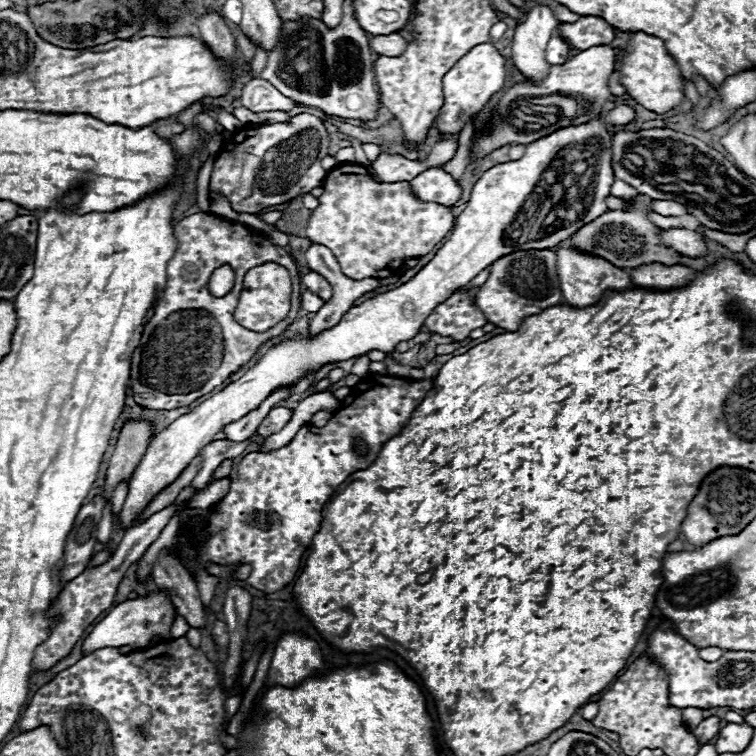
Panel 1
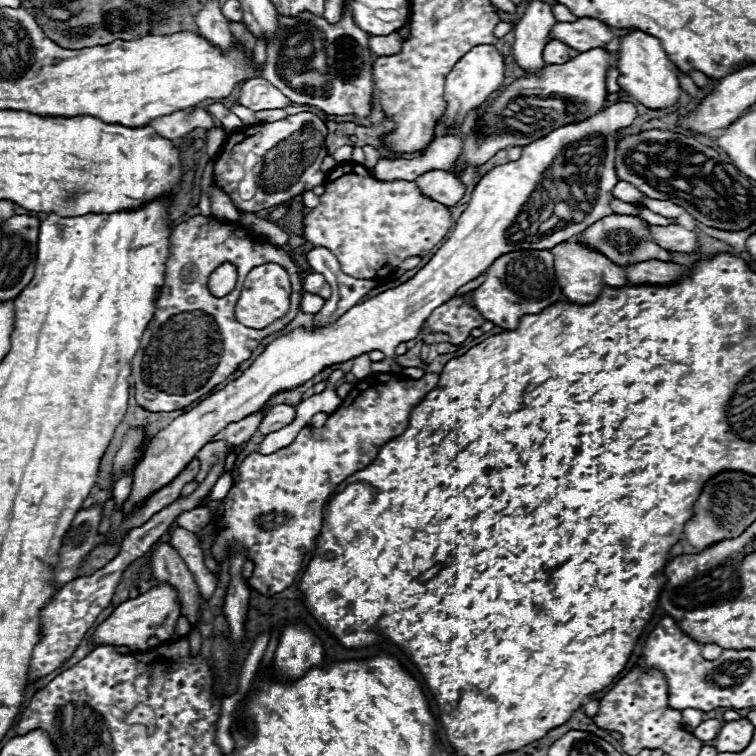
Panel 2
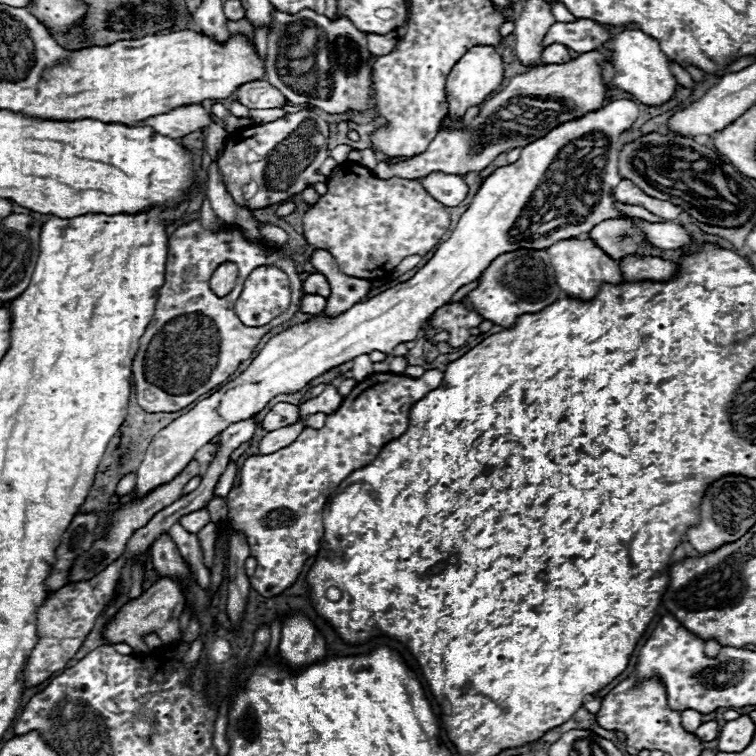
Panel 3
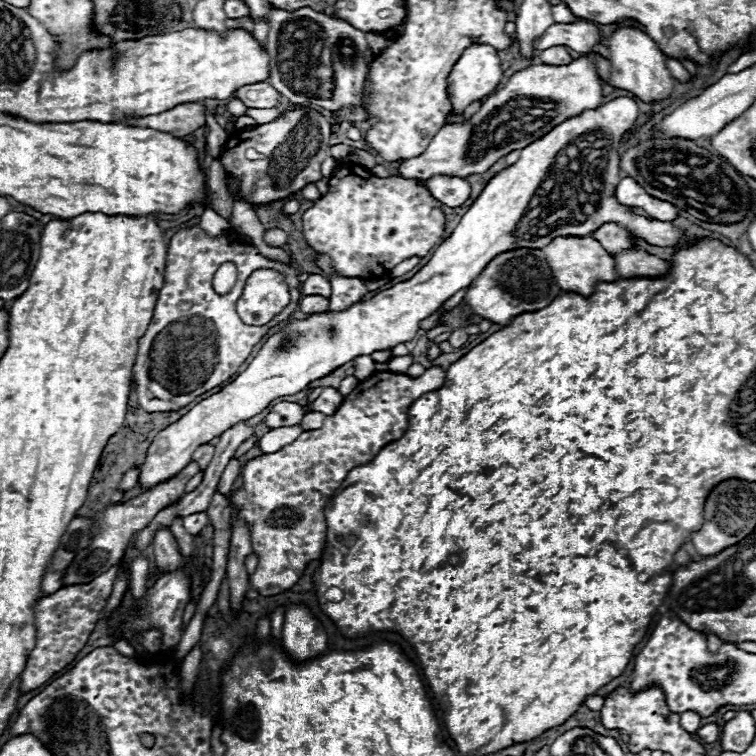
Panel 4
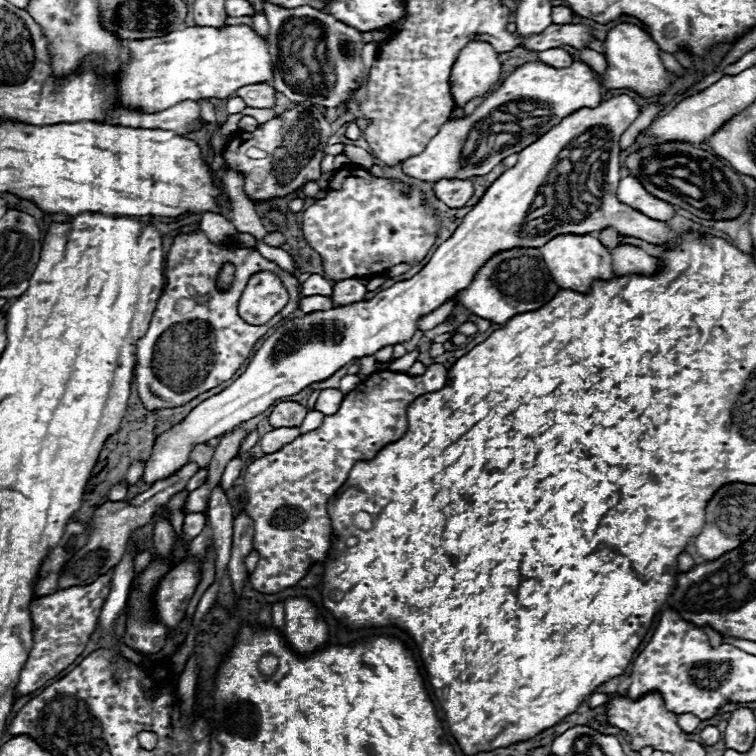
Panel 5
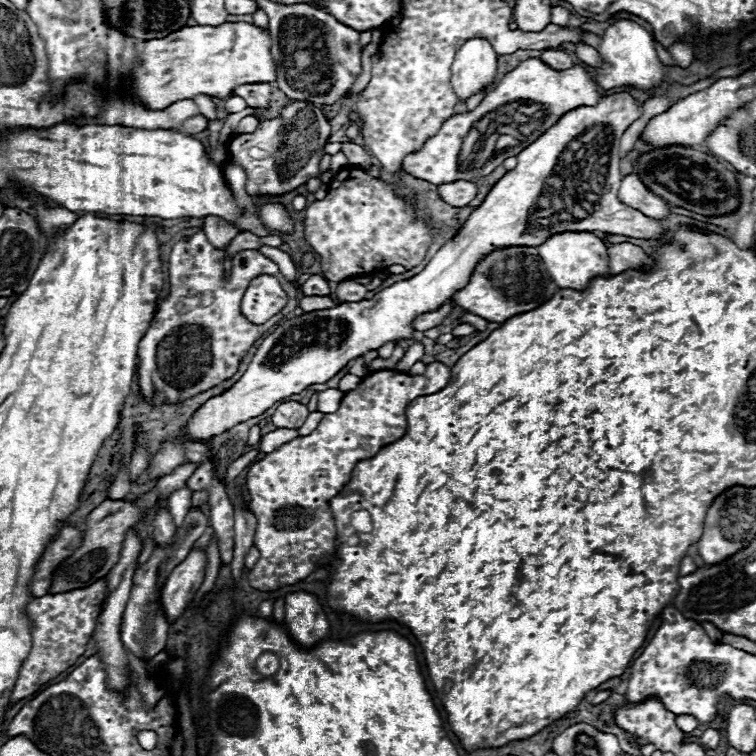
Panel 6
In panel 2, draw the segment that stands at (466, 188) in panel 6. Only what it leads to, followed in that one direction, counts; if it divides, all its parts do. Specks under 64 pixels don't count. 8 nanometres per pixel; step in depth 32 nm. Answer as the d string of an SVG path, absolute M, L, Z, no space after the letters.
M442 170L426 172L424 176L418 176L414 182L418 184L424 196L444 206L456 206L464 198L464 192L466 192L466 186L462 184L458 176L442 172Z

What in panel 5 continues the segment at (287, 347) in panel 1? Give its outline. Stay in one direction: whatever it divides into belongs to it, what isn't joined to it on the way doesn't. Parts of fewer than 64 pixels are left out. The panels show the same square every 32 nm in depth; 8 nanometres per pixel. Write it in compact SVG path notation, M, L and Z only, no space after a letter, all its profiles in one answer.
M628 94L602 100L596 108L572 112L518 154L518 164L506 170L486 190L452 238L434 252L432 260L416 276L396 282L378 292L372 300L310 312L284 322L262 342L246 372L232 386L198 404L180 426L156 440L154 452L144 468L144 482L156 482L174 474L190 462L188 456L194 444L208 442L262 414L276 400L330 378L350 360L372 354L388 344L410 340L416 332L416 320L464 290L478 268L496 252L506 248L540 248L560 234L590 234L608 226L624 236L642 238L660 246L674 242L676 234L664 222L652 220L616 198L622 178L618 142L622 132L638 116L640 108Z

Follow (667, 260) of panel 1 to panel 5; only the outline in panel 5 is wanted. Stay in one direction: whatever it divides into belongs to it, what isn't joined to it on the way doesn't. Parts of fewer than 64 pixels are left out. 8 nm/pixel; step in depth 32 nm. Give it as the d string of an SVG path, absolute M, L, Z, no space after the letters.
M602 230L600 234L598 234L598 238L602 240L602 244L610 250L610 248L614 248L614 246L618 246L618 244L624 244L624 242L618 242L618 236L620 234L616 234L614 230Z

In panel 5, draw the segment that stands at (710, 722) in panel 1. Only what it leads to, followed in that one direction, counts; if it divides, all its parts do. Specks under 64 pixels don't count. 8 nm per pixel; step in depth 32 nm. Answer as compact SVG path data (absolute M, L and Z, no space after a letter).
M708 726L708 728L704 728L704 730L700 732L700 738L702 738L702 742L704 742L706 746L714 746L714 744L722 738L722 734L720 734L720 730L718 730L716 726Z

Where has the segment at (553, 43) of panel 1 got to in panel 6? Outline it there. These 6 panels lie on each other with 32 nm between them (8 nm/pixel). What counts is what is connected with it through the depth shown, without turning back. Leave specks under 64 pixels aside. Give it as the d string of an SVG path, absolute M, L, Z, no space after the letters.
M544 50L540 60L554 70L566 70L566 68L572 68L572 64L574 64L572 56L564 50Z

